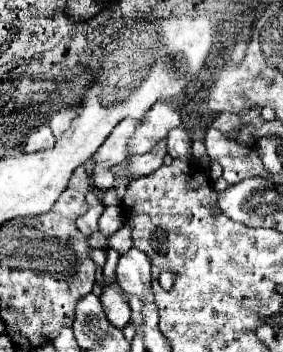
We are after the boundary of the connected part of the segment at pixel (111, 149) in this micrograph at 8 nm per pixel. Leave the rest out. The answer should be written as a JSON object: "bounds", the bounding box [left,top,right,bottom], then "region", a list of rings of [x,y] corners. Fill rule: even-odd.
{"bounds":[92,118,138,168],"region":[[[124,118],[110,134],[110,138],[100,146],[100,150],[92,156],[96,166],[102,168],[112,168],[114,164],[120,164],[126,158],[126,142],[130,134],[134,132],[134,126],[138,122],[132,118]]]}

